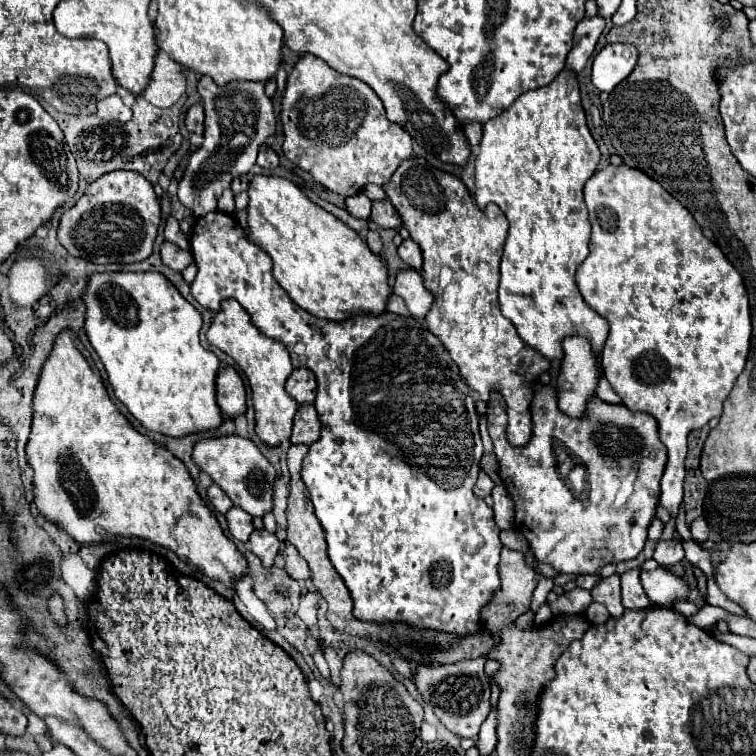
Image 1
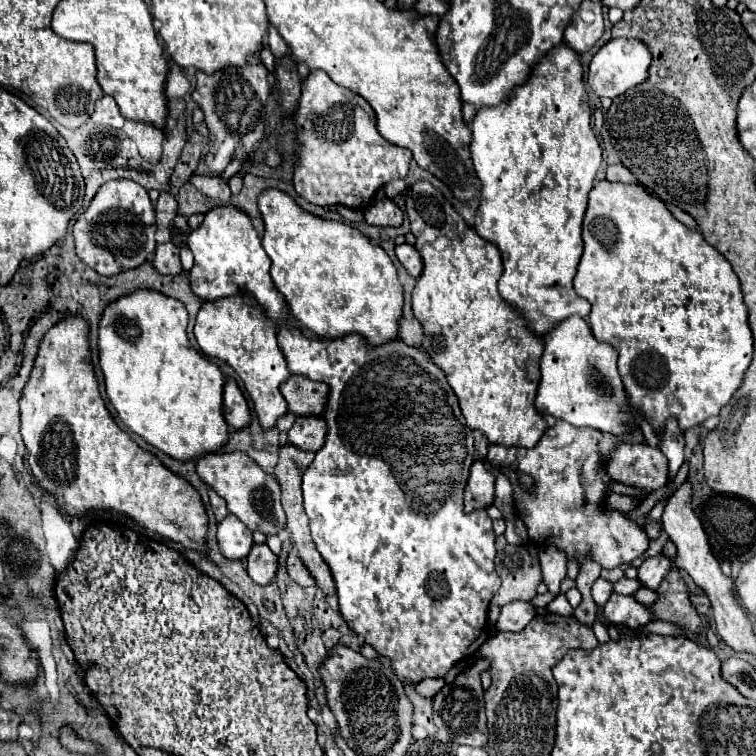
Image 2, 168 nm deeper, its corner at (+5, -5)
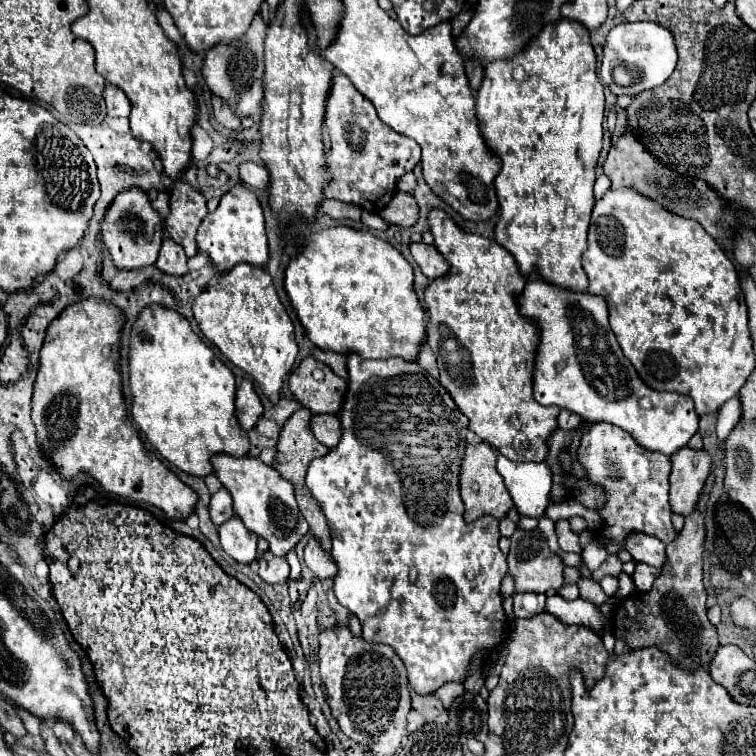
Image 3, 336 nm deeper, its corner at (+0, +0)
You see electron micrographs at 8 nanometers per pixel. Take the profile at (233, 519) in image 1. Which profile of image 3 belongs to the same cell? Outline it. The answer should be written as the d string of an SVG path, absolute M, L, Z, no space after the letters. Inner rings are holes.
M237 515L219 527L219 537L223 551L231 555L237 563L249 565L255 561L257 535L251 533Z

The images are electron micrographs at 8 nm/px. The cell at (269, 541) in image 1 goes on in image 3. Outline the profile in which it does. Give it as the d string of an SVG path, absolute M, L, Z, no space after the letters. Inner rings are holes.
M271 551L259 559L259 577L265 583L285 583L289 579L289 563L285 557L275 557Z

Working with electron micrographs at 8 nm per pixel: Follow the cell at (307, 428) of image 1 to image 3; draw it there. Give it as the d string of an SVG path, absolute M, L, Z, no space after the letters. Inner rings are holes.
M313 415L311 429L317 441L329 449L333 449L341 439L341 421L337 415Z

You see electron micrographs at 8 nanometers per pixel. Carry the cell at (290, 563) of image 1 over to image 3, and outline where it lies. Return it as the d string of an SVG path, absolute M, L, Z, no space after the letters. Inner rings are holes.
M309 539L307 547L305 547L305 563L307 563L307 567L309 567L319 579L333 577L333 575L337 573L337 563L335 563L335 559L331 557L331 553L323 551L323 547L319 545L317 539Z

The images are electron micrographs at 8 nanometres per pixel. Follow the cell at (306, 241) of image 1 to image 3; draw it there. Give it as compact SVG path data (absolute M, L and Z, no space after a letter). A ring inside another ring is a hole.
M331 227L303 235L303 249L291 257L285 271L285 291L309 341L321 351L339 355L357 353L363 359L401 357L411 363L425 343L425 309L413 289L413 267L393 245L367 231Z

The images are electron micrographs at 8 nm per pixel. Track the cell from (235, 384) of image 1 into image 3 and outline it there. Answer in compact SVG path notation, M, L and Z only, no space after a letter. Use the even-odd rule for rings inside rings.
M243 379L241 387L237 389L235 407L237 407L235 413L237 413L241 427L245 431L251 431L263 413L263 405L261 405L261 399L259 399L259 395L249 379Z

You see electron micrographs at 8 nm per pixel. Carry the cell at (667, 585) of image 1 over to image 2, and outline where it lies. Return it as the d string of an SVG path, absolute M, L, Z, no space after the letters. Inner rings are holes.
M626 576L614 584L614 592L618 592L618 594L636 594L640 588L642 588L642 584L638 578L626 578Z

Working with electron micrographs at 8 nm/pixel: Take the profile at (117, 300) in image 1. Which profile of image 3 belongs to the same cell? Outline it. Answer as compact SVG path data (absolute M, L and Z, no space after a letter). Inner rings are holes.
M147 307L145 311L141 311L131 331L129 375L133 391L131 413L135 423L157 447L157 451L177 469L195 477L207 477L213 473L211 455L227 453L233 457L245 457L249 453L247 431L235 417L237 385L233 371L229 371L229 367L217 355L213 355L211 347L207 347L193 333L189 321L177 311L165 307Z

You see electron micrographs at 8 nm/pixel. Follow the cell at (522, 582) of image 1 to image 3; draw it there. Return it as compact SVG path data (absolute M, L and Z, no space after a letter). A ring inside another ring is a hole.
M515 529L511 535L511 551L507 555L509 571L515 577L515 589L517 591L529 591L529 593L547 593L549 589L559 589L563 585L563 559L553 553L547 545L547 537L539 529Z

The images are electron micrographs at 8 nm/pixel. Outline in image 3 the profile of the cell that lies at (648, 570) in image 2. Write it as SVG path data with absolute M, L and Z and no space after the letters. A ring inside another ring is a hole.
M641 563L641 565L637 565L635 567L635 571L633 571L633 583L635 583L635 587L637 587L637 591L649 591L651 589L651 585L653 585L653 581L655 581L655 577L659 577L661 575L661 571L659 569L655 569L655 567L649 567L649 565L645 565L645 563Z

